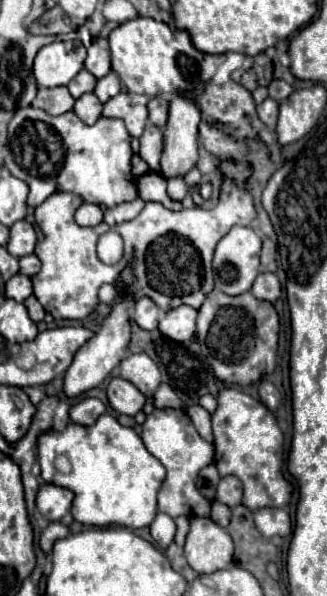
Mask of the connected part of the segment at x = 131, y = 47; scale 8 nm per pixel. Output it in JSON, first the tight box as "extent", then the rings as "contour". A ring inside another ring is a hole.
{"extent":[108,16,226,98],"contour":[[[144,16],[116,26],[110,32],[108,42],[112,54],[112,70],[116,70],[126,90],[150,98],[160,92],[188,92],[192,86],[200,86],[212,80],[222,58],[226,58],[224,54],[212,56],[196,50],[188,32],[172,32],[164,22],[156,22]]]}

